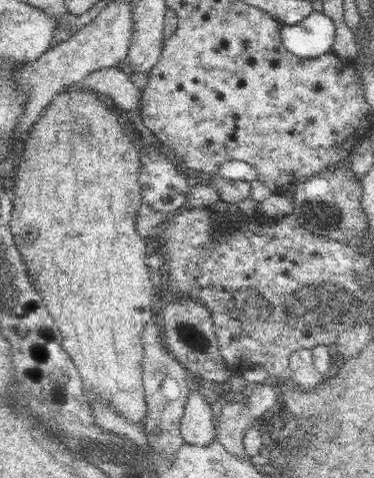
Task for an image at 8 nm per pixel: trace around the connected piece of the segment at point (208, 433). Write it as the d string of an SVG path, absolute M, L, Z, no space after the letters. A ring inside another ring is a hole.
M192 378L181 418L184 442L198 446L209 445L215 440L212 403L206 400L206 395L202 392L203 386L197 378Z

